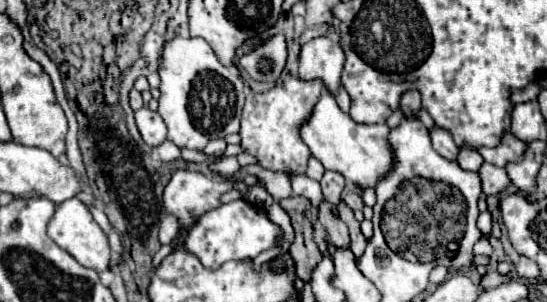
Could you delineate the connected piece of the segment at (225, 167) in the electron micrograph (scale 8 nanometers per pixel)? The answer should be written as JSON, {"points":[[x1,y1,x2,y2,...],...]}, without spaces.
{"points":[[224,158,224,160,218,162,218,164,212,162,212,164,210,164,210,170,214,170,214,168,216,168,220,174,236,174,236,172,240,172,242,166,240,166,234,158]]}

